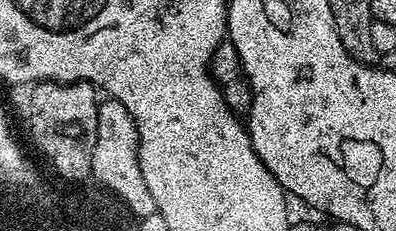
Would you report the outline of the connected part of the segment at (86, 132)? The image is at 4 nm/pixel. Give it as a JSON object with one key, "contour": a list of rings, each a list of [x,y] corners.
{"contour":[[[43,82],[29,89],[30,140],[38,152],[66,180],[82,180],[92,173],[92,150],[96,150],[96,118],[99,89],[92,84]]]}

